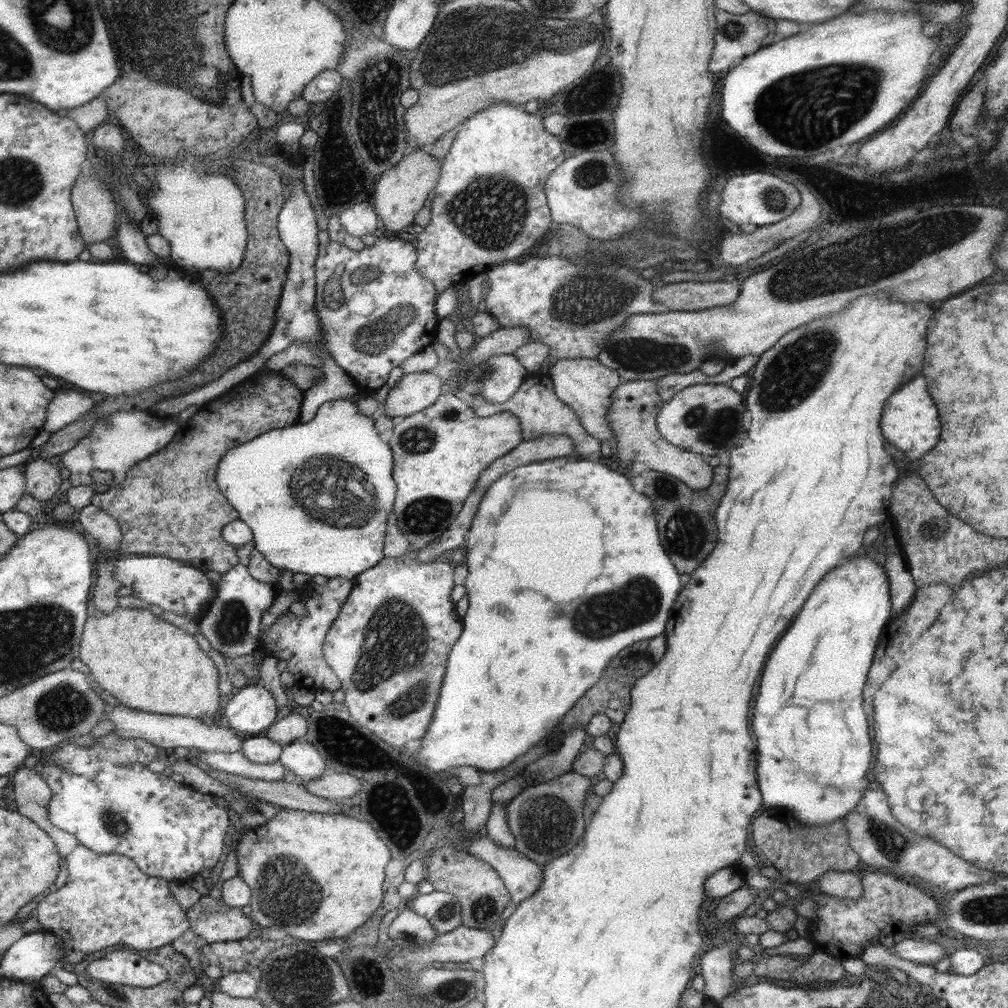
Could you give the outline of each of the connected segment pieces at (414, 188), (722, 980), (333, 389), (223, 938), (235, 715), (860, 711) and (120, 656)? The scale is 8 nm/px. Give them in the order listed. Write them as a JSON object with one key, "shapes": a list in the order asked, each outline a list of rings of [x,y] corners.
{"shapes":[[[[427,148],[416,149],[411,154],[405,155],[394,169],[382,175],[376,183],[372,202],[373,208],[380,216],[381,227],[387,228],[390,232],[398,232],[398,230],[412,225],[410,220],[414,220],[414,216],[422,210],[422,206],[425,206],[424,198],[428,196],[428,192],[432,188],[436,190],[436,186],[439,186],[442,173],[440,161],[430,156]]],[[[724,943],[706,952],[700,959],[701,975],[704,977],[704,993],[713,1001],[724,1000],[730,994],[734,982],[732,975],[732,952],[729,943]]],[[[322,349],[318,356],[322,358],[322,365],[318,367],[324,373],[320,381],[304,391],[301,419],[304,424],[318,415],[322,404],[330,403],[334,399],[346,400],[360,390],[355,380],[336,364],[334,357],[326,349]]],[[[205,892],[196,905],[187,910],[187,917],[191,921],[190,930],[204,939],[207,944],[240,941],[248,937],[251,930],[257,928],[250,915],[242,913],[242,909],[228,906],[222,900],[211,898]]],[[[260,684],[242,687],[226,704],[223,722],[232,729],[235,728],[236,732],[258,736],[262,730],[277,721],[278,708],[274,699],[272,693]]],[[[868,556],[855,557],[839,567],[827,572],[811,592],[810,598],[803,604],[803,611],[796,618],[792,627],[784,634],[783,640],[776,644],[771,659],[764,668],[763,680],[760,680],[760,692],[756,698],[756,712],[752,714],[752,728],[756,728],[756,740],[760,740],[760,788],[764,788],[764,806],[779,807],[794,814],[804,828],[822,826],[840,820],[848,812],[854,810],[863,798],[863,792],[868,789],[868,774],[872,766],[872,738],[868,726],[867,714],[864,714],[863,690],[867,685],[868,672],[874,662],[875,653],[882,642],[883,632],[890,622],[893,612],[891,602],[891,582],[888,574],[884,574],[884,566],[878,566]]],[[[120,607],[114,612],[96,611],[87,622],[80,659],[91,668],[102,689],[139,711],[211,720],[220,704],[214,662],[190,634],[150,610]]]]}

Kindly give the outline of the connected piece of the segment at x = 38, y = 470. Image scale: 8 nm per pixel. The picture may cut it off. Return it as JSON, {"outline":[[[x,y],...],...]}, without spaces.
{"outline":[[[35,458],[24,468],[28,476],[28,493],[44,501],[52,500],[61,491],[62,482],[67,476],[65,469],[60,464],[52,464],[48,459]]]}

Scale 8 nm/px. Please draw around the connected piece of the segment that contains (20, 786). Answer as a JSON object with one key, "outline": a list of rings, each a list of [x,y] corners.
{"outline":[[[23,767],[13,775],[12,783],[15,785],[16,802],[19,806],[36,803],[50,808],[52,805],[55,792],[43,773]]]}

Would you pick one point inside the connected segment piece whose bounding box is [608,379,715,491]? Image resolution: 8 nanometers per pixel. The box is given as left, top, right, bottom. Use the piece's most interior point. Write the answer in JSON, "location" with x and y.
{"location":[635,408]}

